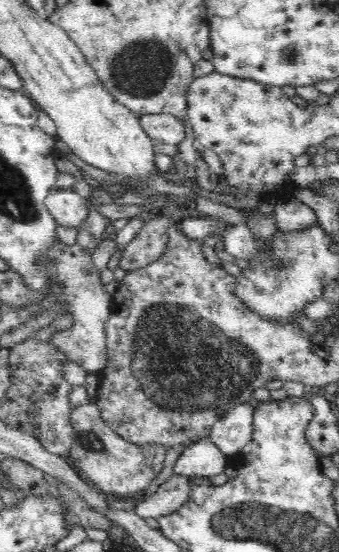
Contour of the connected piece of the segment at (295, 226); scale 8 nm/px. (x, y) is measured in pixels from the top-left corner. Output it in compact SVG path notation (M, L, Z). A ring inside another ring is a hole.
M290 199L275 207L276 231L280 234L293 234L307 230L317 223L315 212L299 200Z

